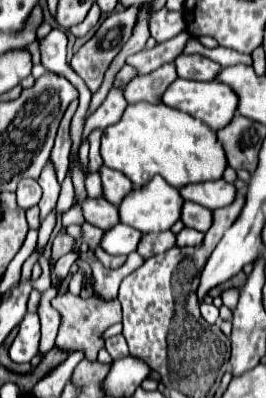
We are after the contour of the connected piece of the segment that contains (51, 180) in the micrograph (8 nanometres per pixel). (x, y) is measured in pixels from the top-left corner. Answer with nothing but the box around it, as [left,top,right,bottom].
[39,161,59,219]

